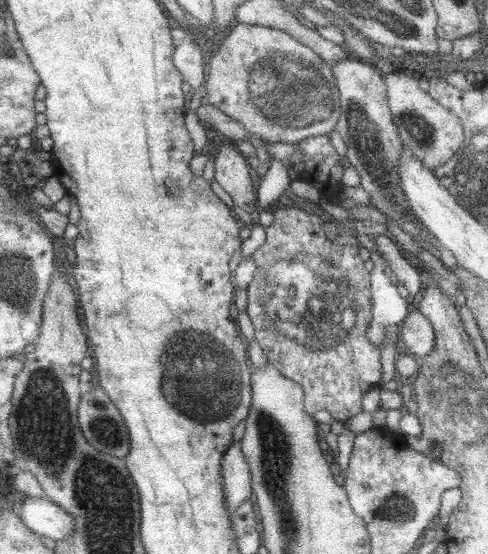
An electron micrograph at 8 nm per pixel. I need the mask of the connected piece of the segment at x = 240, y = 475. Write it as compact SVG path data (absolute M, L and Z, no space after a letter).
M242 439L234 442L226 452L222 462L222 477L231 515L252 495L252 476L243 450Z

